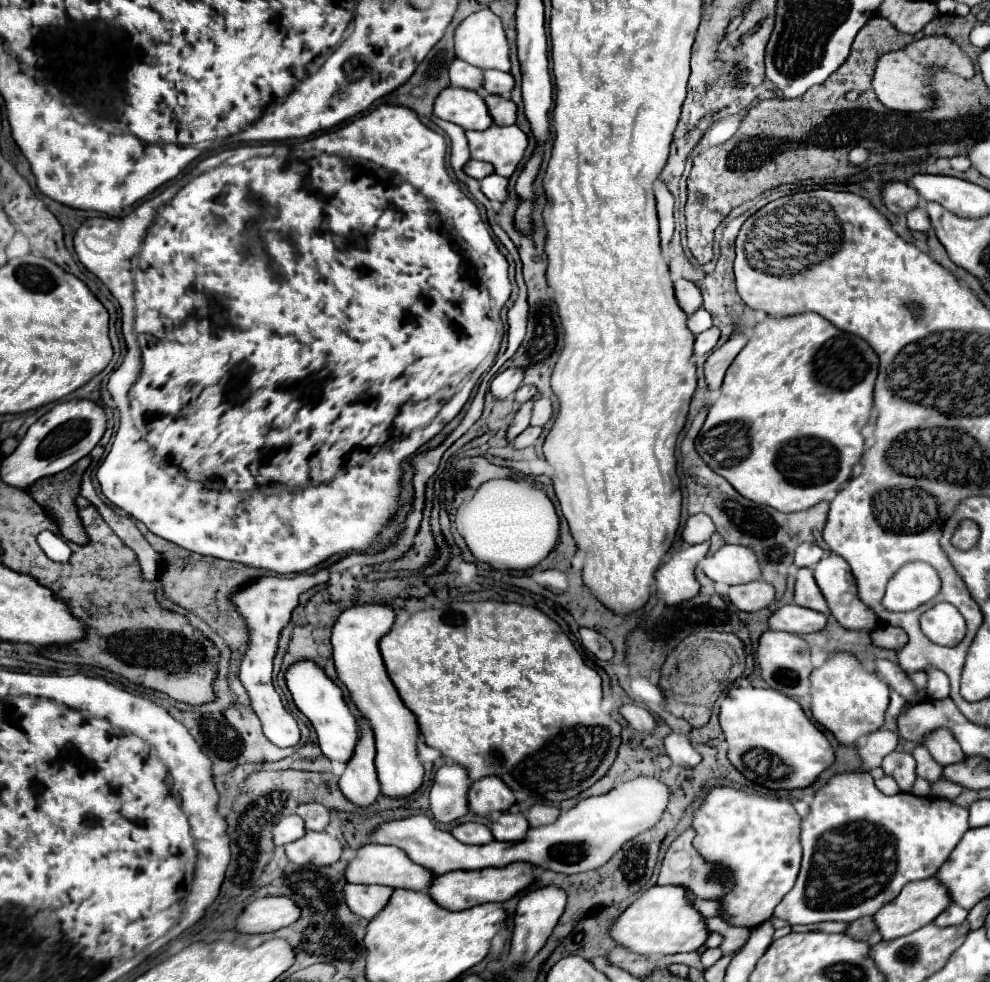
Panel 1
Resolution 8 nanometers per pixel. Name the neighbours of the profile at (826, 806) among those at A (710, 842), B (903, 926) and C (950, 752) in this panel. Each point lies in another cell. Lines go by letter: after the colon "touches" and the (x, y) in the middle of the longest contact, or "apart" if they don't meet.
A: touches (799, 867)
B: touches (901, 890)
C: apart

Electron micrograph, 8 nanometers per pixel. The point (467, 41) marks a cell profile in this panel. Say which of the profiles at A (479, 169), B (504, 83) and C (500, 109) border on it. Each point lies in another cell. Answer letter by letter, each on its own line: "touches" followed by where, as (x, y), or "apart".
A: apart
B: touches (496, 69)
C: apart

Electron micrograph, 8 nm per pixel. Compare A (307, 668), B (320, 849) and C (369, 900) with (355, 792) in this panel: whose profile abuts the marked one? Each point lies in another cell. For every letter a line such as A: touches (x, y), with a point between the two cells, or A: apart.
A: touches (354, 746)
B: apart
C: apart

